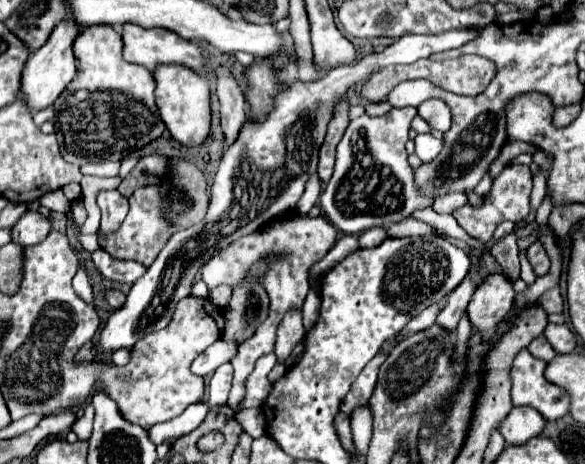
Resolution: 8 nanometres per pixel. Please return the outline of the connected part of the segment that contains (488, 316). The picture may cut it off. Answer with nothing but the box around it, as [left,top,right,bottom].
[467,274,513,340]

